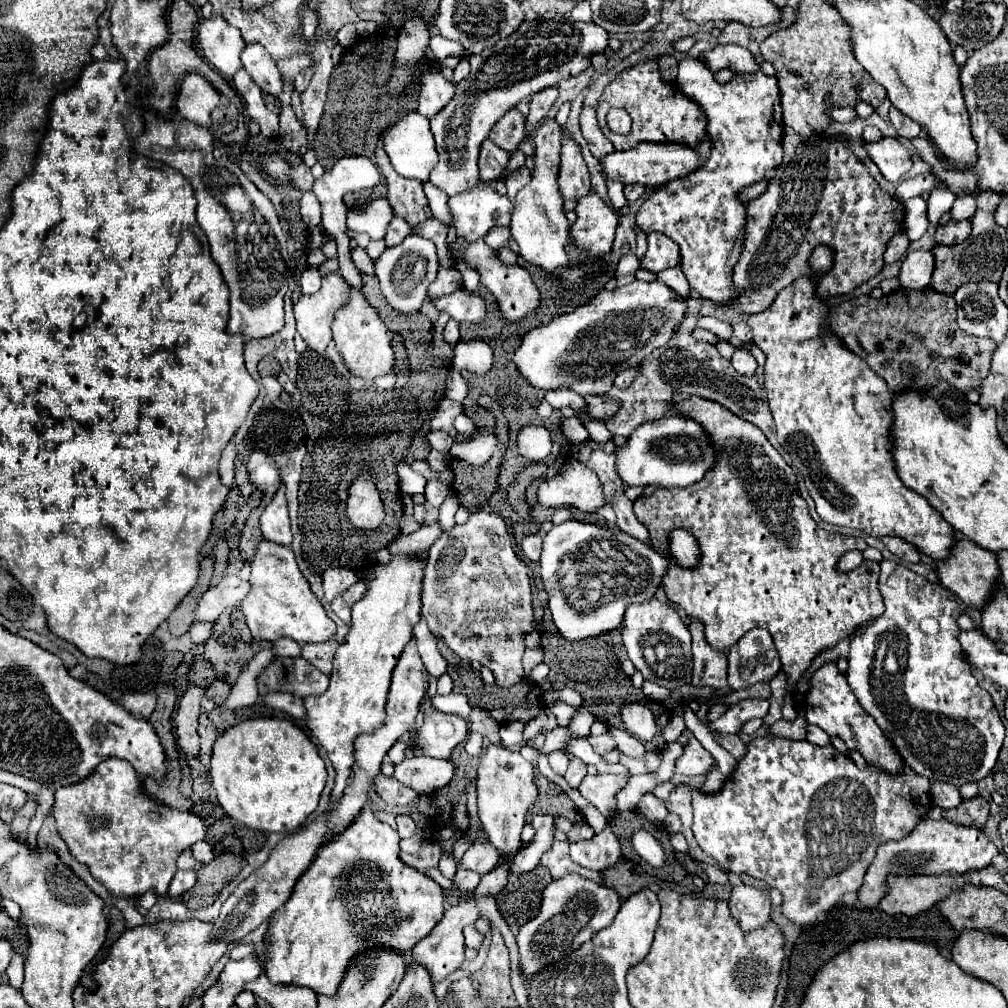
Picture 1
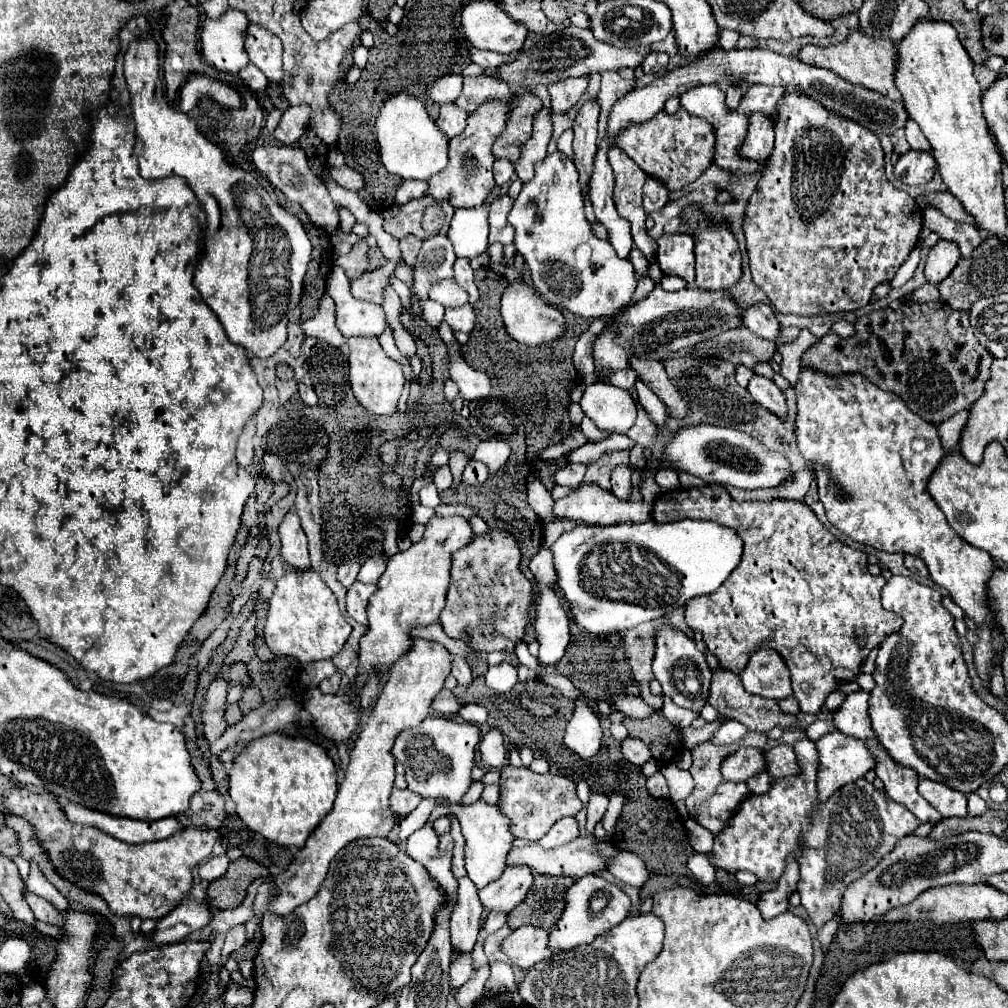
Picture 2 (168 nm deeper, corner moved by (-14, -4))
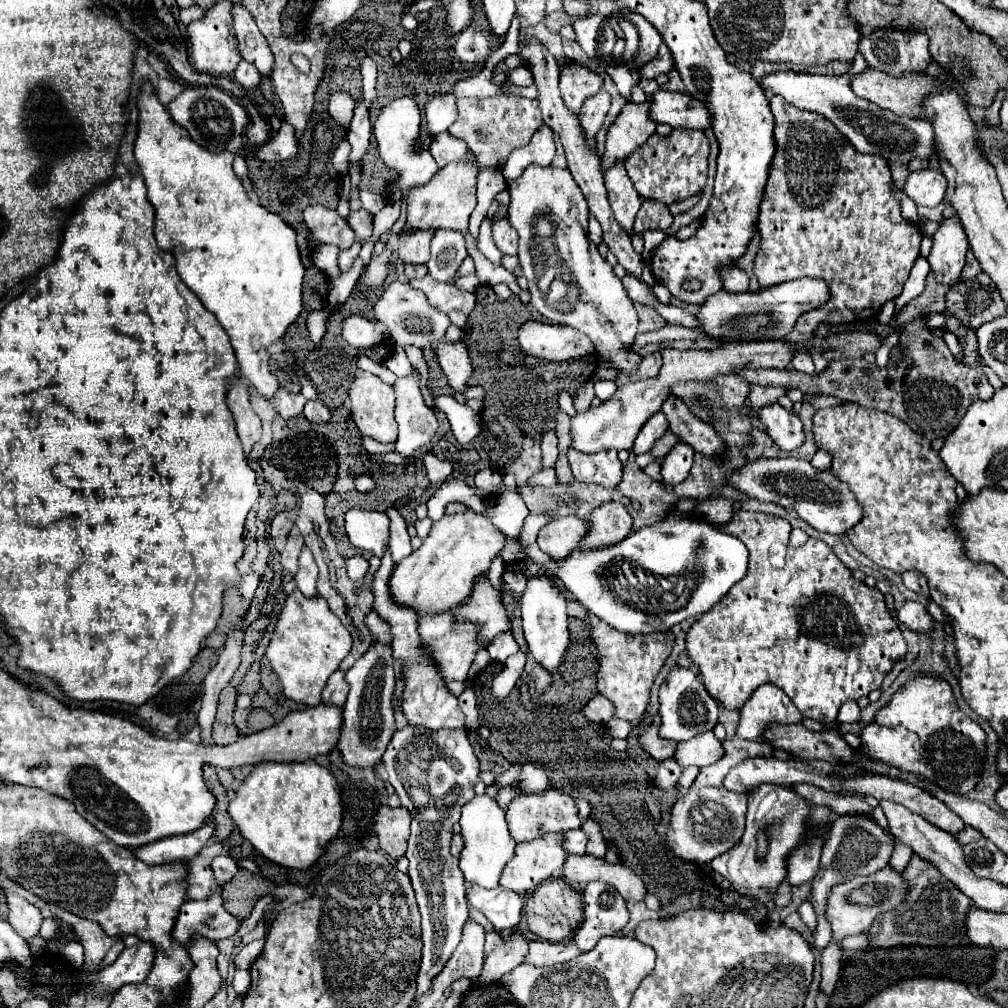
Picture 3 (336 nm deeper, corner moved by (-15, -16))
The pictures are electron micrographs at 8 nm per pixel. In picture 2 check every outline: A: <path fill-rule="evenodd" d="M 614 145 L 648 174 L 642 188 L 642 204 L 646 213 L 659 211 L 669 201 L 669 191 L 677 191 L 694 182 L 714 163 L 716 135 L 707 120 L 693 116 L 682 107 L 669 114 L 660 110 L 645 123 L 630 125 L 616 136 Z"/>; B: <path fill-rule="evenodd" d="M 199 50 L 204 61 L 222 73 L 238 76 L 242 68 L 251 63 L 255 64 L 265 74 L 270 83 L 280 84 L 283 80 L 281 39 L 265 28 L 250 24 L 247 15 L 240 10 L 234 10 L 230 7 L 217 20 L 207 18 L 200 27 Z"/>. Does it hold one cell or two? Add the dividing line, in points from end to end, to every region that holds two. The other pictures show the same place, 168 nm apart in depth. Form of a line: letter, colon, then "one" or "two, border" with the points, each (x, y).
A: two, border (648, 176), (653, 175), (669, 190)
B: two, border (249, 22), (244, 39), (244, 49), (250, 62)

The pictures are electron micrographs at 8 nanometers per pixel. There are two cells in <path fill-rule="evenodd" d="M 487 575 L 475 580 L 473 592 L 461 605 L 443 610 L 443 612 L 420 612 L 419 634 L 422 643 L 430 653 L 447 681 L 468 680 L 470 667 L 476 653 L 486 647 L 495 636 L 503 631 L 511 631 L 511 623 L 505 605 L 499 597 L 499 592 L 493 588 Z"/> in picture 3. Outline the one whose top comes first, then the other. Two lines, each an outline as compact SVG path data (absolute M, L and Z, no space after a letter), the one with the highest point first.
M487 575L475 580L473 592L459 607L459 622L469 621L479 629L481 639L488 645L503 631L511 631L511 623L499 592L493 588Z
M459 605L443 610L443 612L420 612L419 617L419 634L422 643L428 647L430 653L436 662L437 668L440 669L442 676L445 676L447 681L468 680L470 667L476 653L481 651L481 648L486 647L485 641L481 639L479 629L476 625L469 621L461 621L457 617Z

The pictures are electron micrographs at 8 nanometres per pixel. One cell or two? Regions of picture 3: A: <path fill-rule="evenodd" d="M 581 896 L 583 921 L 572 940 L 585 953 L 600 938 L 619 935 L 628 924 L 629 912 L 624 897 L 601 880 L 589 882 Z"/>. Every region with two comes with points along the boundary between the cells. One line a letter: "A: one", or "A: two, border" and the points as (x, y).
A: one

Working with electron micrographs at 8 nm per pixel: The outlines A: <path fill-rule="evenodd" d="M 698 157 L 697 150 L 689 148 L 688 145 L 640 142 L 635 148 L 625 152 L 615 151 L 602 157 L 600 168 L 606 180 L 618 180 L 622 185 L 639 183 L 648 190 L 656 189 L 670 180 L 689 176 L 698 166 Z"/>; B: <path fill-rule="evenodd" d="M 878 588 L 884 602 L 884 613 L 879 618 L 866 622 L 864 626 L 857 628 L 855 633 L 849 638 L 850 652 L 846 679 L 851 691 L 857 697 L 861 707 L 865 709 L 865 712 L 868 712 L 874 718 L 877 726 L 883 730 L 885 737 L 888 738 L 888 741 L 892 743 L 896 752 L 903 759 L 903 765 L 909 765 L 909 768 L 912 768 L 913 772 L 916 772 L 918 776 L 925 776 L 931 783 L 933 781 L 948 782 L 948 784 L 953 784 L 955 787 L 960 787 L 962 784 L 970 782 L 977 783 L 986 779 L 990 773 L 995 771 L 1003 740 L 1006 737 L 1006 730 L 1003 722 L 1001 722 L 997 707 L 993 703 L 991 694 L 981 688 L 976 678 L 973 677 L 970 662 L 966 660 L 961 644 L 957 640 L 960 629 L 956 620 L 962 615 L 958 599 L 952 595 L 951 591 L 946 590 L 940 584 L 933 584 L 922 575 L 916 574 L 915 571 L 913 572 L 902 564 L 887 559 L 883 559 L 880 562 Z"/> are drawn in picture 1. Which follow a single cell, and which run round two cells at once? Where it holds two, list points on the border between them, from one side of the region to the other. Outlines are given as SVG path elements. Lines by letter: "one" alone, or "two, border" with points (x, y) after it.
A: one
B: one

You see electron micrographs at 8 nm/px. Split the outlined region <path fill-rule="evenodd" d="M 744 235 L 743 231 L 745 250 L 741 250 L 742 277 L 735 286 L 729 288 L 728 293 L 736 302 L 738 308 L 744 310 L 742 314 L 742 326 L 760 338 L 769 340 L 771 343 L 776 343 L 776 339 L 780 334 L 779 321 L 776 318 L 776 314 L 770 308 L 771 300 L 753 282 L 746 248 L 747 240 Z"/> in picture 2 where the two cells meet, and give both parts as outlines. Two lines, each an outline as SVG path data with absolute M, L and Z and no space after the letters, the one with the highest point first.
M743 231L743 244L745 244L745 250L741 250L741 257L742 257L742 277L739 282L730 290L728 293L730 297L734 299L738 308L745 310L749 306L753 304L757 304L757 302L763 302L763 304L767 304L771 306L771 300L767 297L767 294L761 290L756 284L754 284L751 271L749 268L749 257L747 254L747 245L746 245L746 238L745 233Z
M757 302L743 311L742 326L760 338L776 343L780 334L779 321L769 305Z

